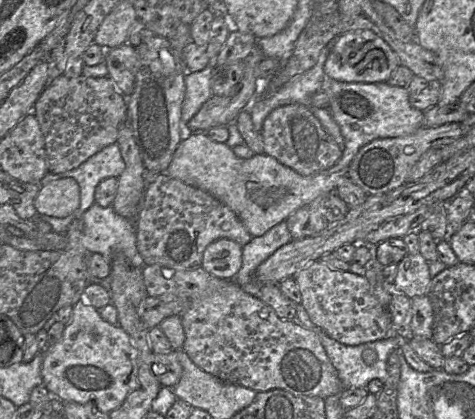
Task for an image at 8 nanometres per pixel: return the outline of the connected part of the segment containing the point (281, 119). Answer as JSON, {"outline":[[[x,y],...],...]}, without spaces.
{"outline":[[[298,103],[274,109],[266,117],[261,135],[265,154],[302,176],[311,176],[332,167],[343,154],[343,150],[326,132],[311,109]]]}

